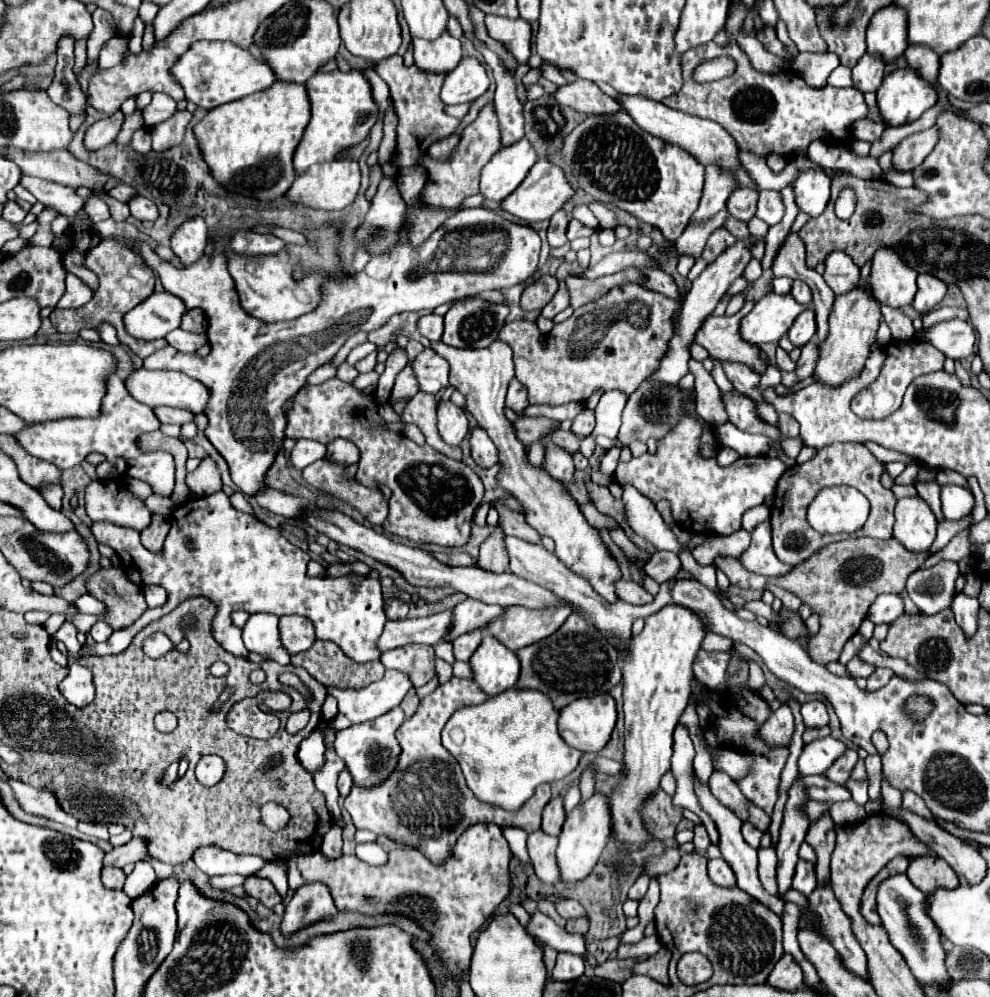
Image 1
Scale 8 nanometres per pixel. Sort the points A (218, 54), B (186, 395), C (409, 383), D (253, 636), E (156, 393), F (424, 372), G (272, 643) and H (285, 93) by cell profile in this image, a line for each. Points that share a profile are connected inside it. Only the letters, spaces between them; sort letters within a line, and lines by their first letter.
A
B E
C
D G
F
H

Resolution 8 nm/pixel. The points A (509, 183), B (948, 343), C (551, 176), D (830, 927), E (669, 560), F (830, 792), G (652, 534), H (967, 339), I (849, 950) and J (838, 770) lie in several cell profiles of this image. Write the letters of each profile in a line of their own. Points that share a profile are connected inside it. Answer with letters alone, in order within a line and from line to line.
A
B H
C
D I
E
F
G
J

